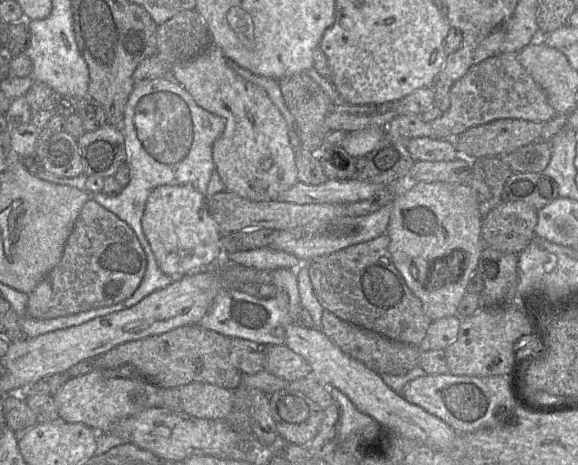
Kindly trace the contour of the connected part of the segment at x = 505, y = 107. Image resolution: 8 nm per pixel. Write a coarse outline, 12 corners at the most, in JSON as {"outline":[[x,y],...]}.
{"outline":[[517,54],[472,66],[450,107],[398,115],[386,136],[454,140],[495,120],[557,114]]}

